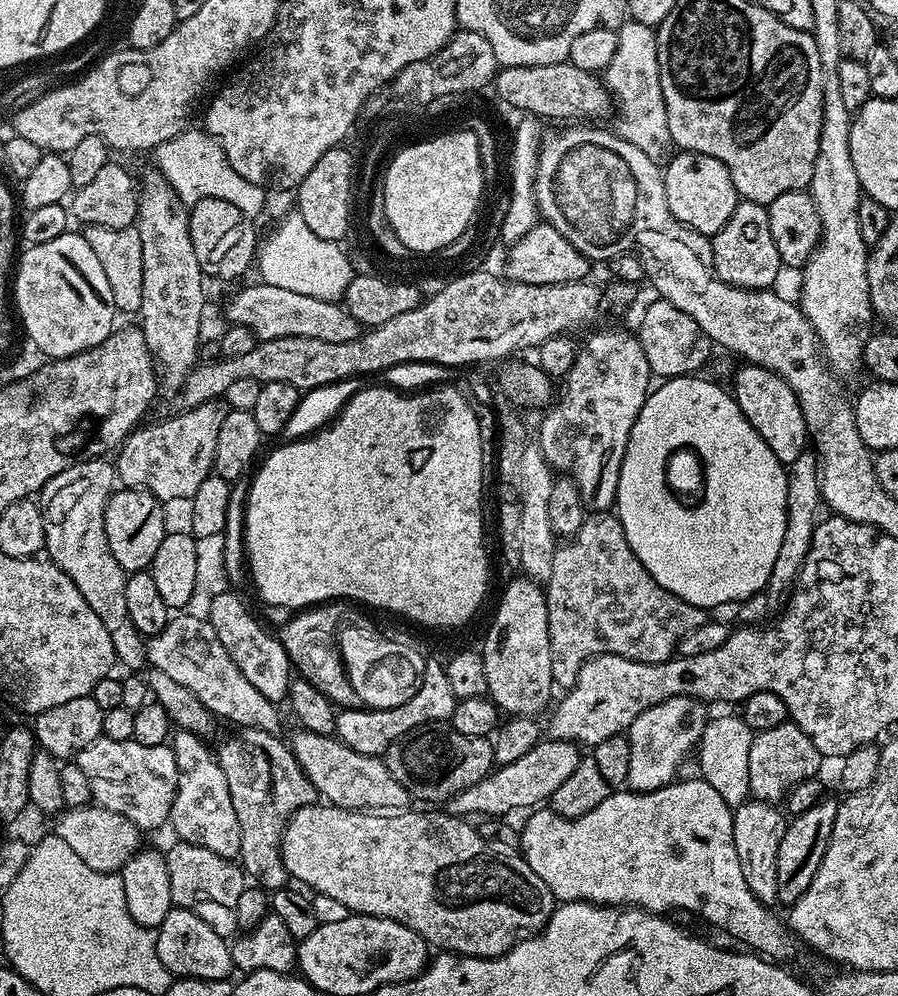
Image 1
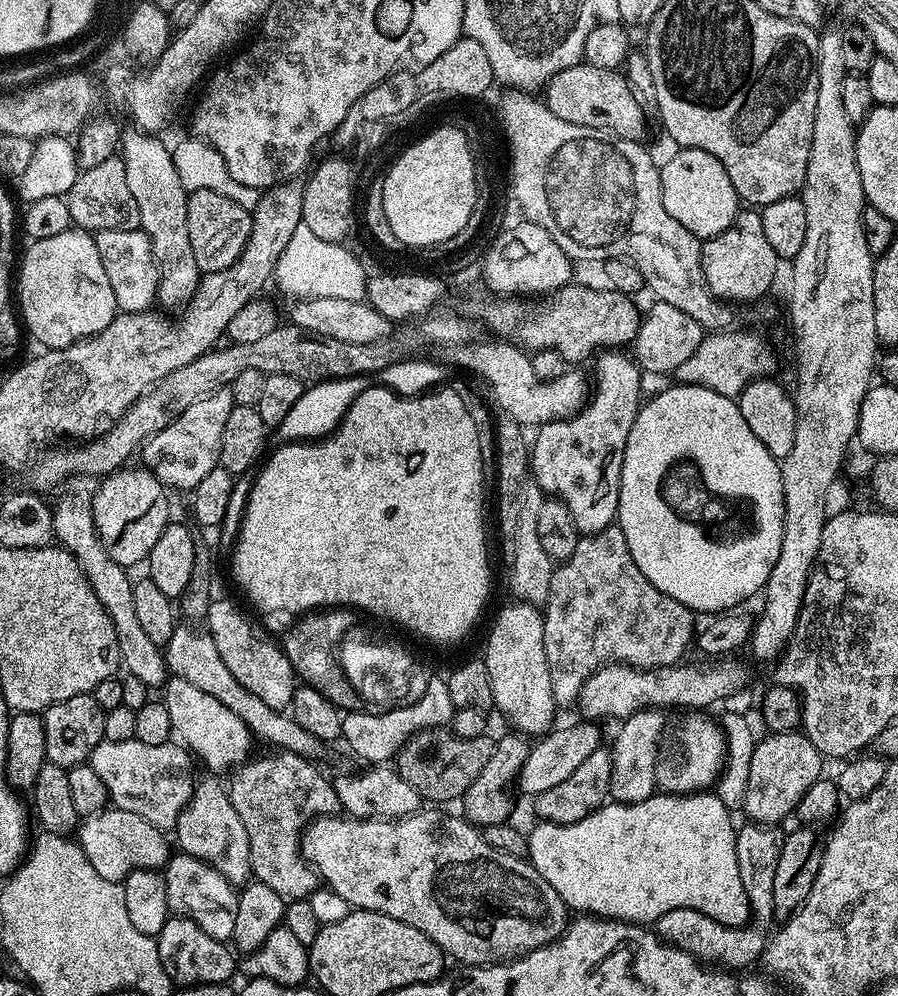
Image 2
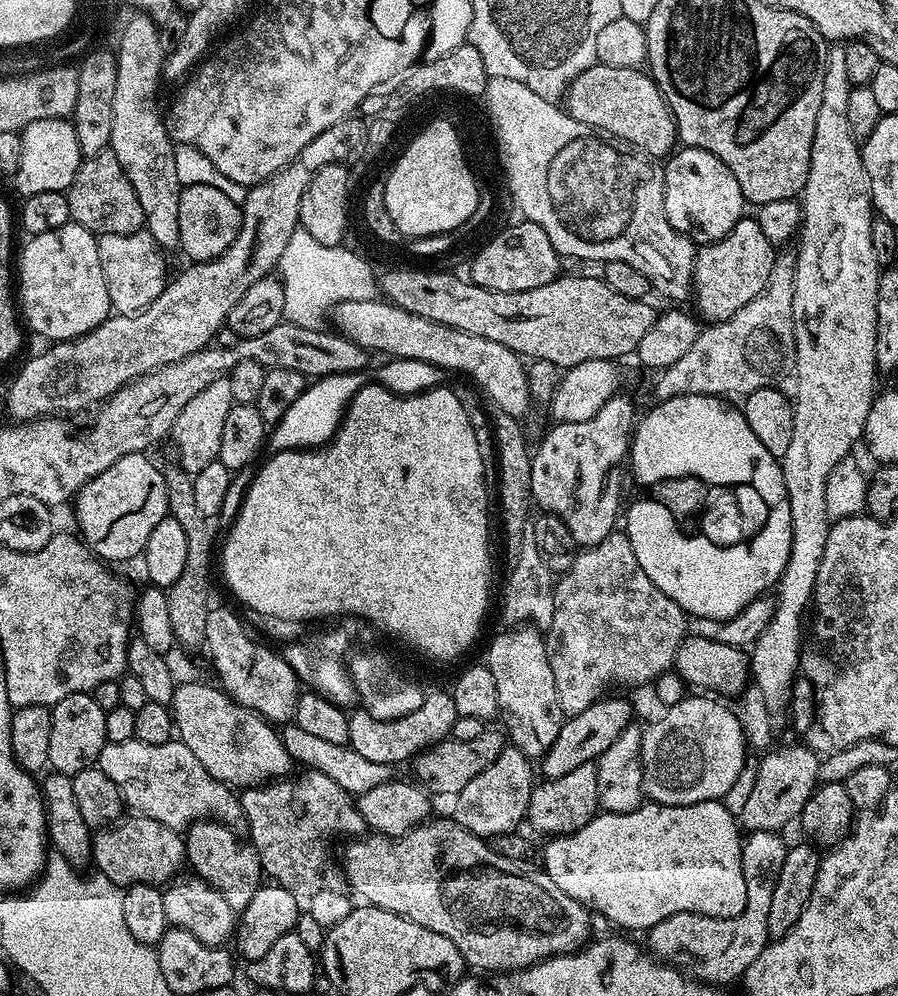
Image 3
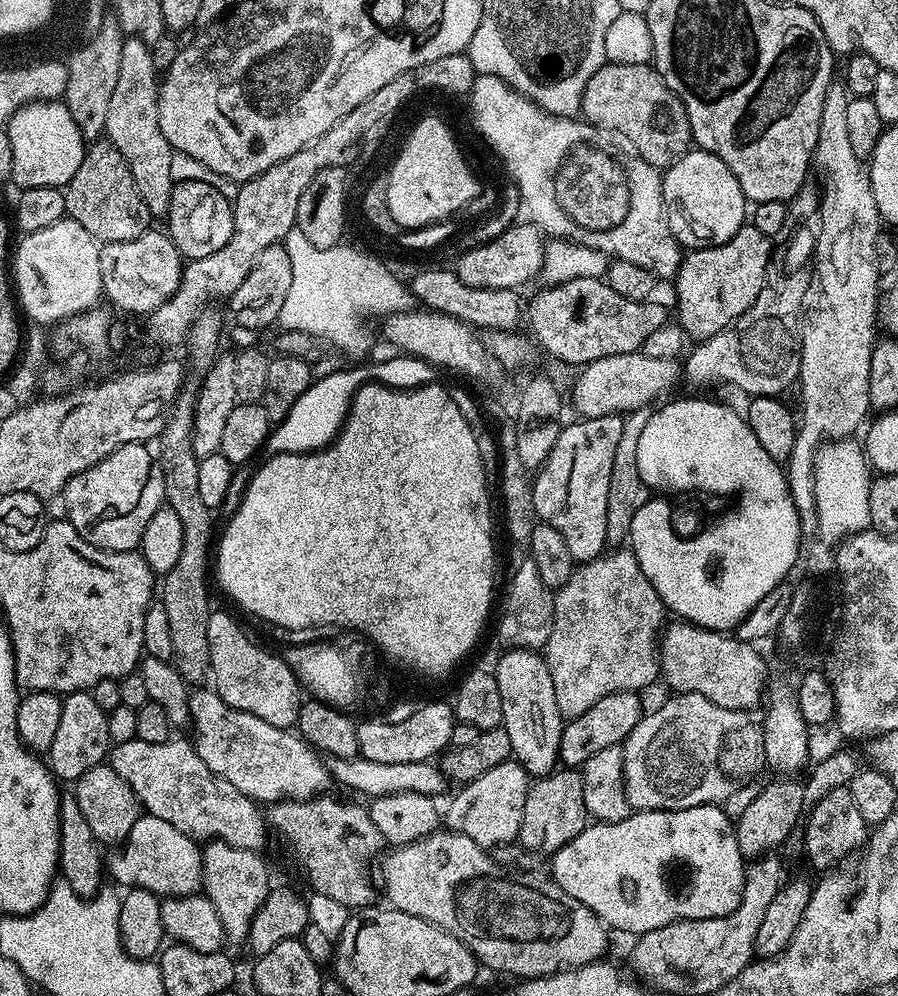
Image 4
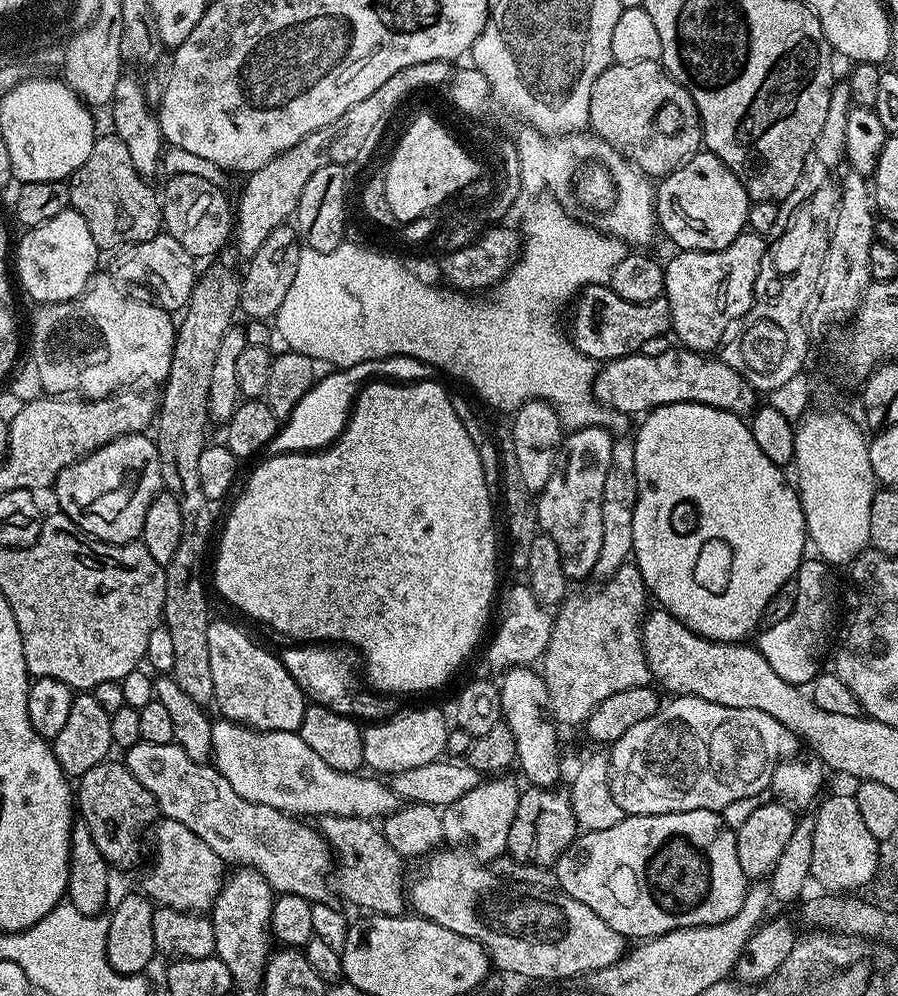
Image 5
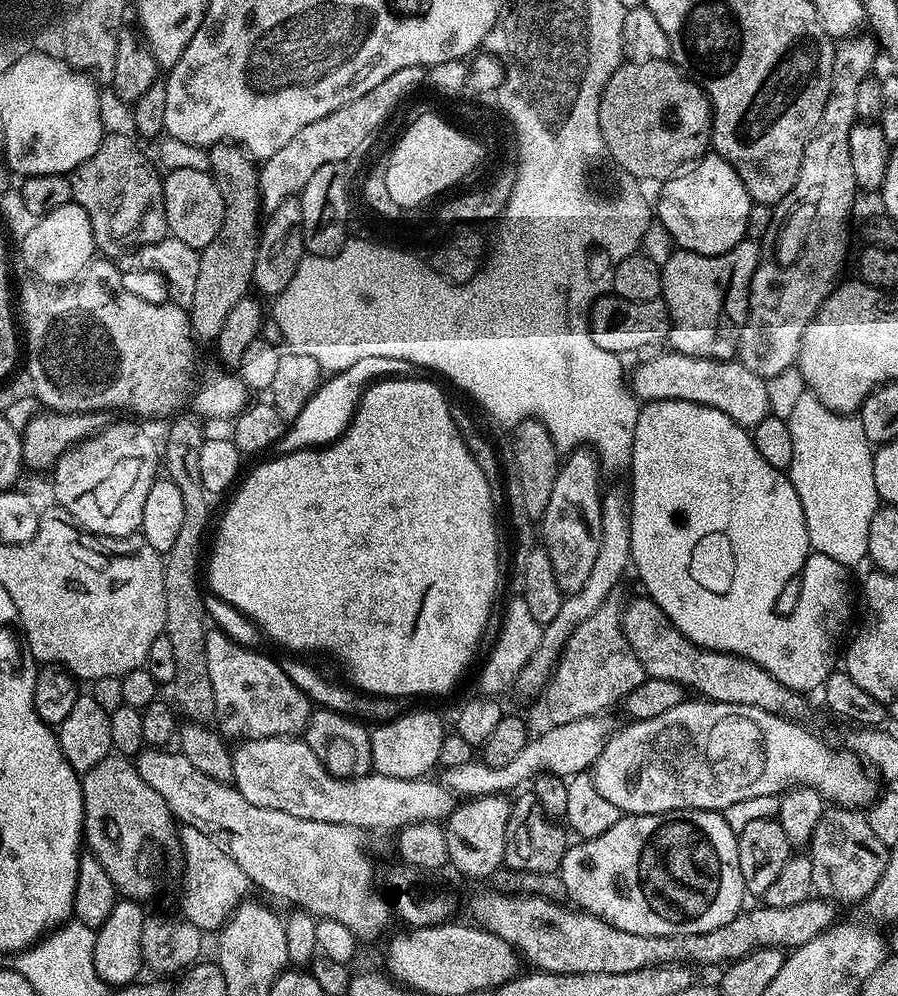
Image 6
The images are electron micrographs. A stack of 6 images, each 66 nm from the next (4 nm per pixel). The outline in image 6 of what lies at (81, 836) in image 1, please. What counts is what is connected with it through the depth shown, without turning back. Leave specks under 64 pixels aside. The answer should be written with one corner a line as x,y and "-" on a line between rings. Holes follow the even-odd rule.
183,826
179,829
179,844
184,851
184,889
180,892
179,915
198,926
201,932
215,933
224,927
229,916
249,895
248,876
242,866
238,866
234,858
230,858
230,854
226,854
214,841
206,838
202,830
194,830
194,826

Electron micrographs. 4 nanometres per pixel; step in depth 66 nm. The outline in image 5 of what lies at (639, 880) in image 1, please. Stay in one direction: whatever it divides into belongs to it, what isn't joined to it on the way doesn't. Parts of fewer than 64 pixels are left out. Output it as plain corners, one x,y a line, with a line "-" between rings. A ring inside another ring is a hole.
710,810
625,816
618,826
610,826
610,830
577,835
554,865
556,883
559,891
582,902
582,906
590,906
602,922
618,930
618,934
625,938
651,938
679,928
726,922
742,910
744,894
750,887
738,862
735,836
723,815

